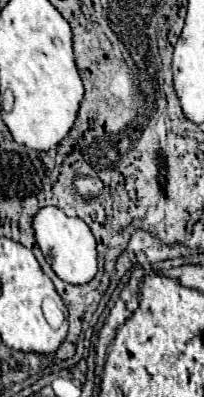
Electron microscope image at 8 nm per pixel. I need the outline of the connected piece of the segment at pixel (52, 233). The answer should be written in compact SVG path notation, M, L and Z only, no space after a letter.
M44 206L44 210L38 210L36 218L32 218L32 228L46 262L52 266L60 280L68 284L86 284L94 278L98 270L96 240L82 218L68 218L60 208Z

